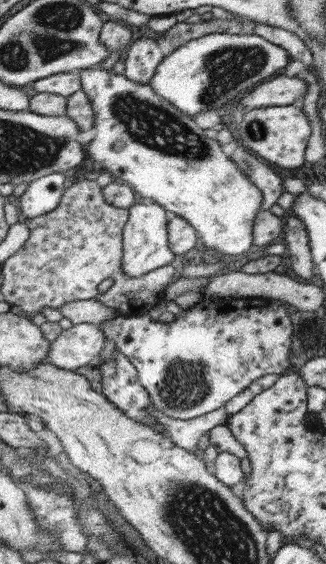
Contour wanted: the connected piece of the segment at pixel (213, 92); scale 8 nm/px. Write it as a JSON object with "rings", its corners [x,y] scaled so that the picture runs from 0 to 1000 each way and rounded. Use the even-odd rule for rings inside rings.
{"rings":[[[666,57],[595,69],[531,89],[488,115],[469,144],[460,147],[482,168],[494,168],[531,190],[561,197],[567,204],[598,206],[635,195],[669,195],[690,183],[715,179],[758,158],[776,160],[782,151],[825,145],[825,137],[856,133],[890,112],[893,101],[880,85],[819,73],[798,62],[699,60]]]}

